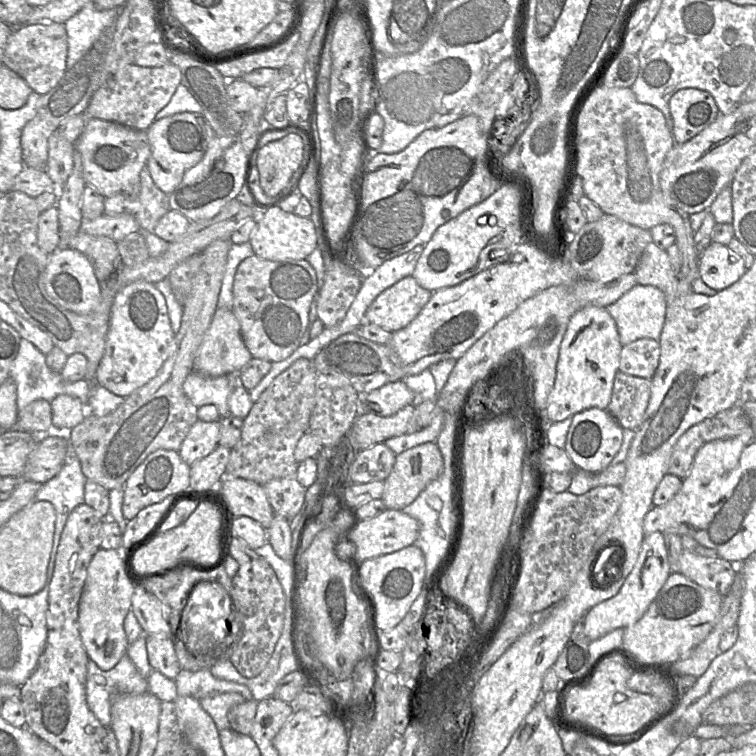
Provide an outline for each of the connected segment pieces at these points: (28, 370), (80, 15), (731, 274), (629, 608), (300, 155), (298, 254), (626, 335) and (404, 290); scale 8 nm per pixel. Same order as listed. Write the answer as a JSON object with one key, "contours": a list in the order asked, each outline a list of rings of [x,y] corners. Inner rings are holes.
{"contours":[[[[21,339],[18,354],[10,367],[10,379],[17,387],[17,408],[22,411],[31,402],[43,399],[51,402],[61,394],[73,396],[87,406],[91,393],[91,383],[85,379],[76,382],[66,382],[61,373],[52,371],[46,364],[46,356],[41,353],[32,343]]],[[[89,2],[64,25],[67,32],[66,69],[71,68],[92,46],[96,34],[115,24],[120,8],[99,10]]],[[[711,242],[700,254],[698,275],[717,292],[734,284],[745,271],[743,259],[727,245]]],[[[655,531],[644,536],[637,561],[619,592],[593,606],[583,617],[582,624],[590,641],[601,638],[616,628],[626,628],[636,623],[656,598],[670,575],[670,565],[662,532]]],[[[294,130],[286,136],[268,142],[258,152],[256,167],[259,184],[269,197],[276,197],[286,188],[293,173],[306,167],[311,141],[306,134]]],[[[278,205],[266,206],[258,216],[257,224],[248,241],[254,254],[270,261],[300,260],[317,247],[317,233],[310,218],[286,212]]],[[[637,283],[605,308],[616,322],[622,346],[641,338],[659,341],[664,325],[666,299],[657,287]]],[[[411,275],[381,292],[365,312],[365,322],[391,333],[398,331],[419,314],[433,292],[421,287]]]]}

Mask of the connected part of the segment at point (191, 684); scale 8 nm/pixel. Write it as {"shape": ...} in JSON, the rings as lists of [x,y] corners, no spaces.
{"shape":[[[181,669],[174,681],[179,696],[190,696],[200,700],[207,695],[233,692],[241,694],[245,700],[252,700],[252,694],[247,686],[218,679],[209,669],[198,671]]]}

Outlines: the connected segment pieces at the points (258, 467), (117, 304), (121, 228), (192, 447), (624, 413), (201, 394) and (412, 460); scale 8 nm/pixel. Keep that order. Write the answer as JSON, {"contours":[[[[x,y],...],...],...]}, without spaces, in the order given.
{"contours":[[[[300,358],[273,380],[244,419],[241,436],[230,450],[225,477],[243,478],[260,485],[274,479],[296,478],[298,463],[294,458],[294,450],[298,440],[309,429],[310,415],[315,404],[317,375],[313,360]]],[[[146,281],[123,287],[113,299],[104,354],[95,383],[126,398],[153,379],[171,353],[175,338],[163,294]]],[[[127,213],[117,215],[103,214],[87,220],[82,218],[80,231],[93,236],[105,236],[118,242],[132,233],[140,231],[140,225],[134,216]]],[[[197,420],[190,428],[178,451],[188,465],[206,457],[219,445],[220,421]]],[[[617,372],[606,410],[622,429],[636,430],[650,398],[651,380]]],[[[192,371],[183,384],[183,390],[188,399],[197,408],[215,405],[221,418],[231,416],[228,405],[230,381],[239,373],[229,373],[223,376],[210,377]]],[[[426,442],[398,454],[390,474],[384,480],[381,500],[385,507],[392,510],[403,510],[442,473],[443,469],[443,458],[435,442]]]]}

